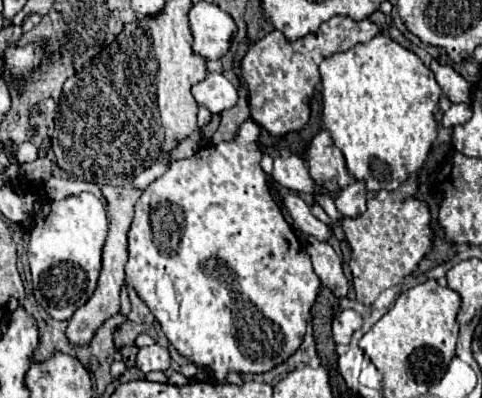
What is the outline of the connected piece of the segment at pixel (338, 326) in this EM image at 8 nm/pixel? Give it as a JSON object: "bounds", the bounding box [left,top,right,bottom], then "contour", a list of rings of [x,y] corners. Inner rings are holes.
{"bounds":[333,309,363,343],"contour":[[[343,309],[333,319],[333,339],[335,343],[349,343],[351,335],[361,329],[363,317],[353,309]]]}

